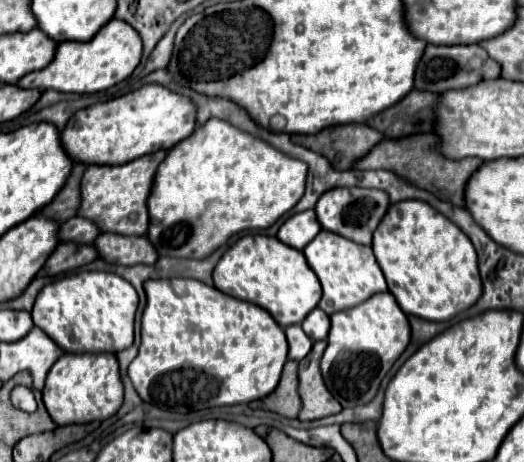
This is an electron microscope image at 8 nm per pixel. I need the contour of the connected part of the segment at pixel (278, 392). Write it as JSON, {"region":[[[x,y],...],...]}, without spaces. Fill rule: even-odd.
{"region":[[[288,361],[282,371],[282,379],[272,395],[260,401],[260,408],[274,411],[282,417],[296,419],[300,411],[300,395],[298,395],[298,363]]]}

